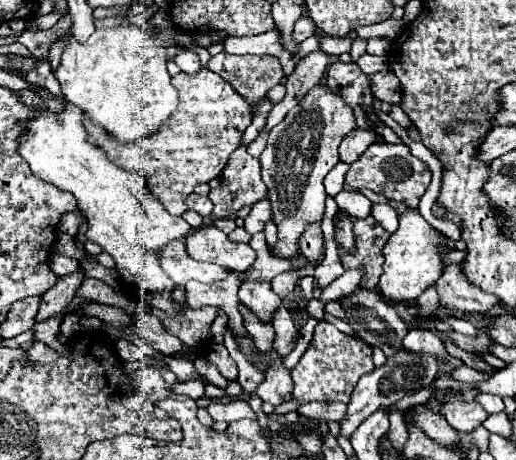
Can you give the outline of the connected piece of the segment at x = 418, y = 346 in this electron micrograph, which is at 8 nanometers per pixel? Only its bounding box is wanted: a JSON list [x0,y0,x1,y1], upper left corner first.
[403,329,463,367]

